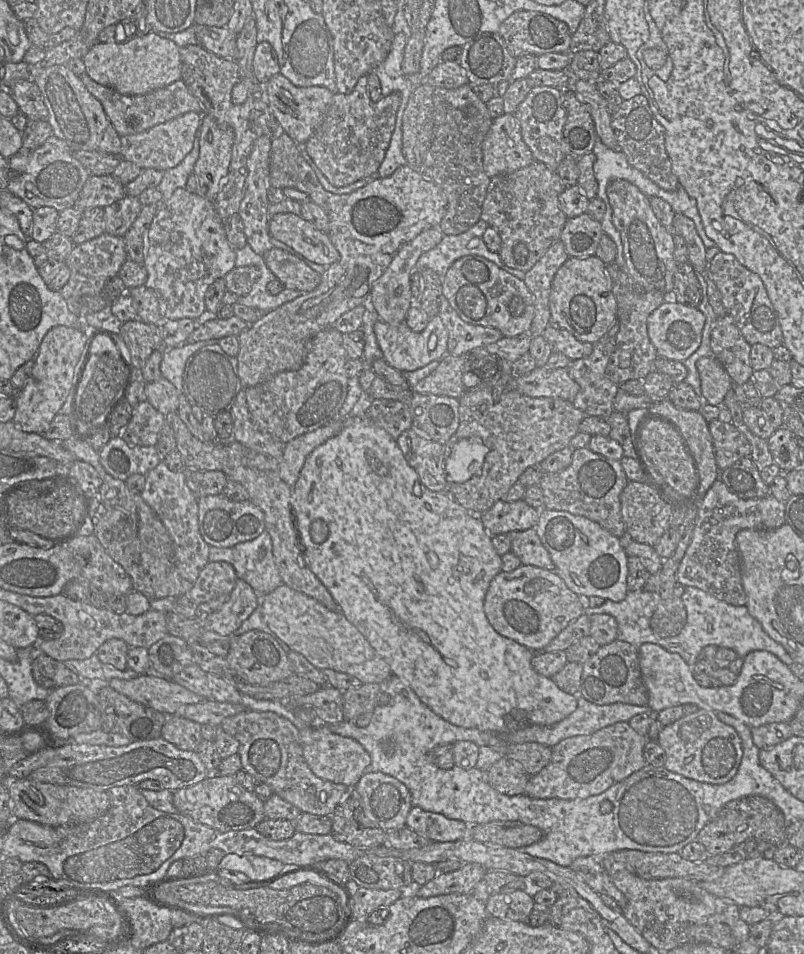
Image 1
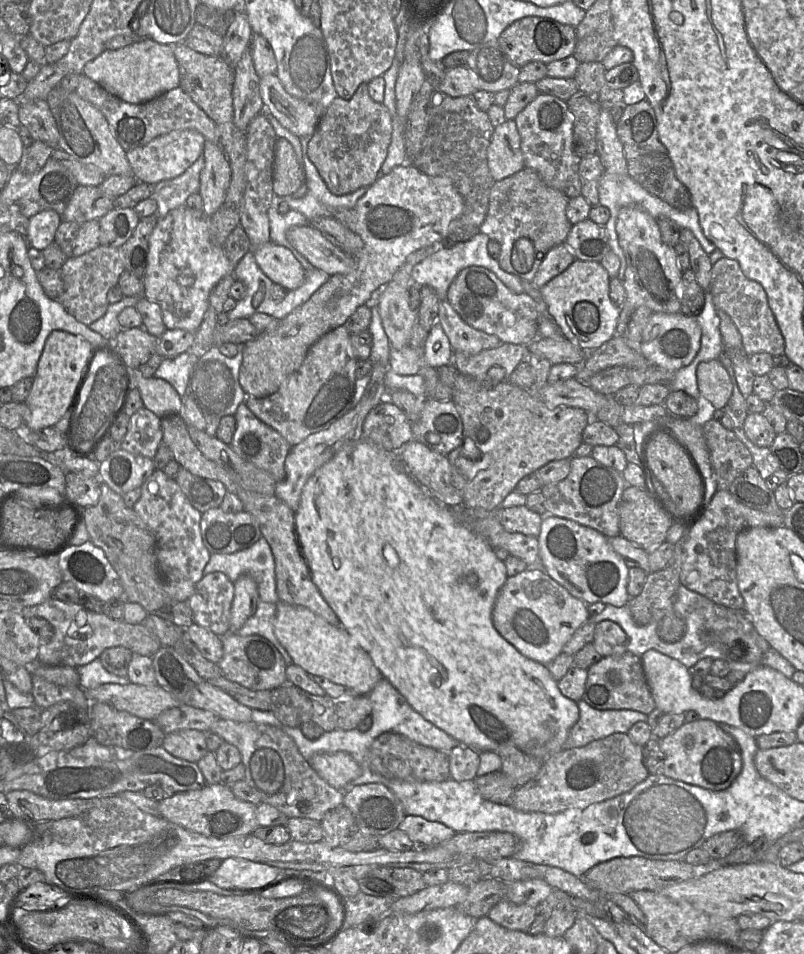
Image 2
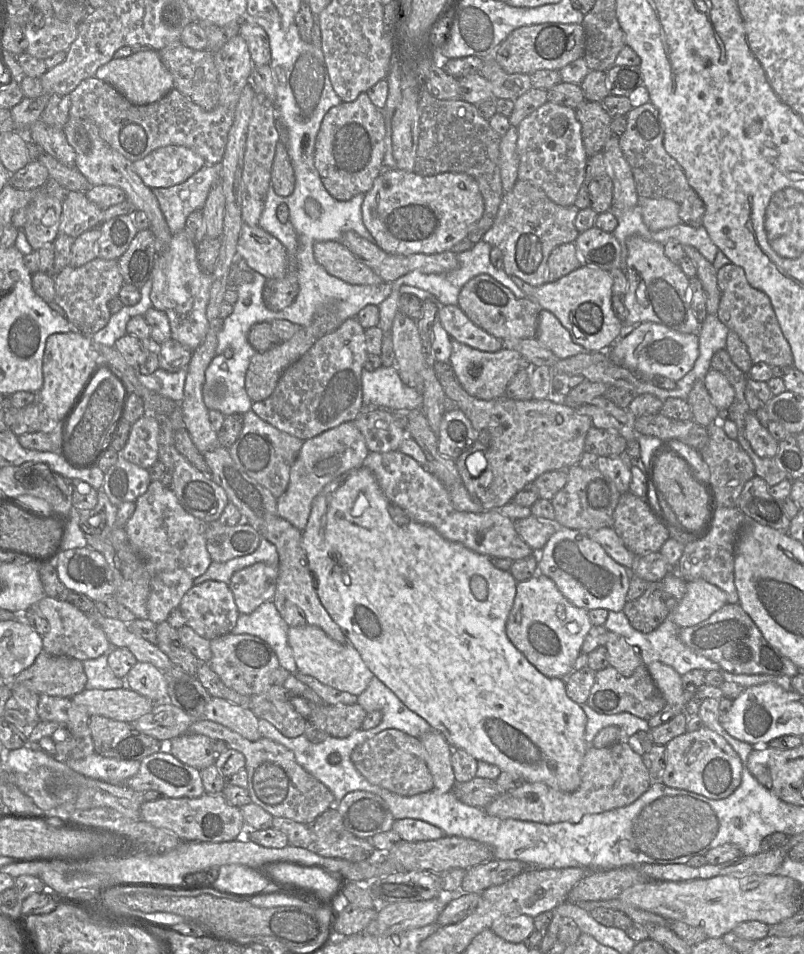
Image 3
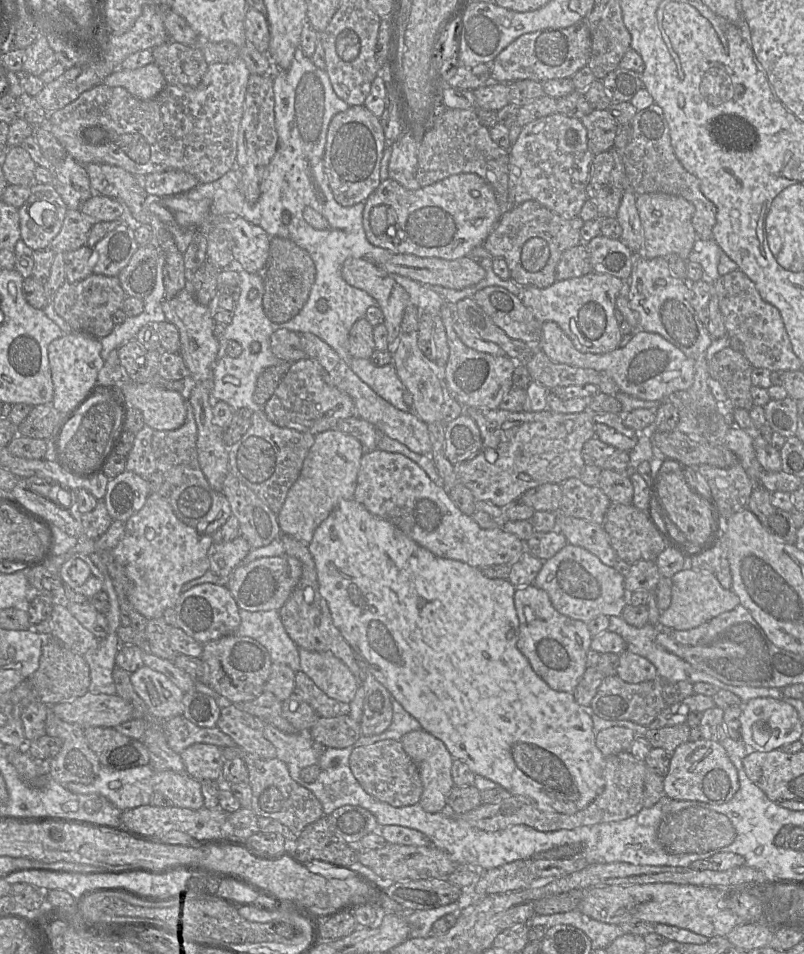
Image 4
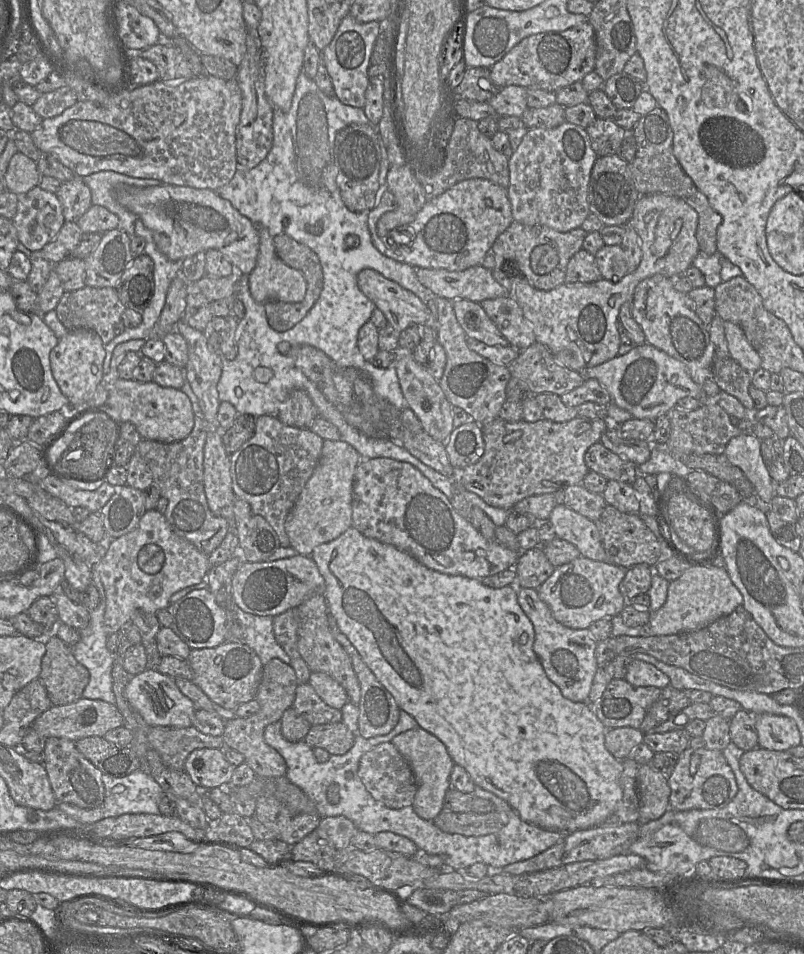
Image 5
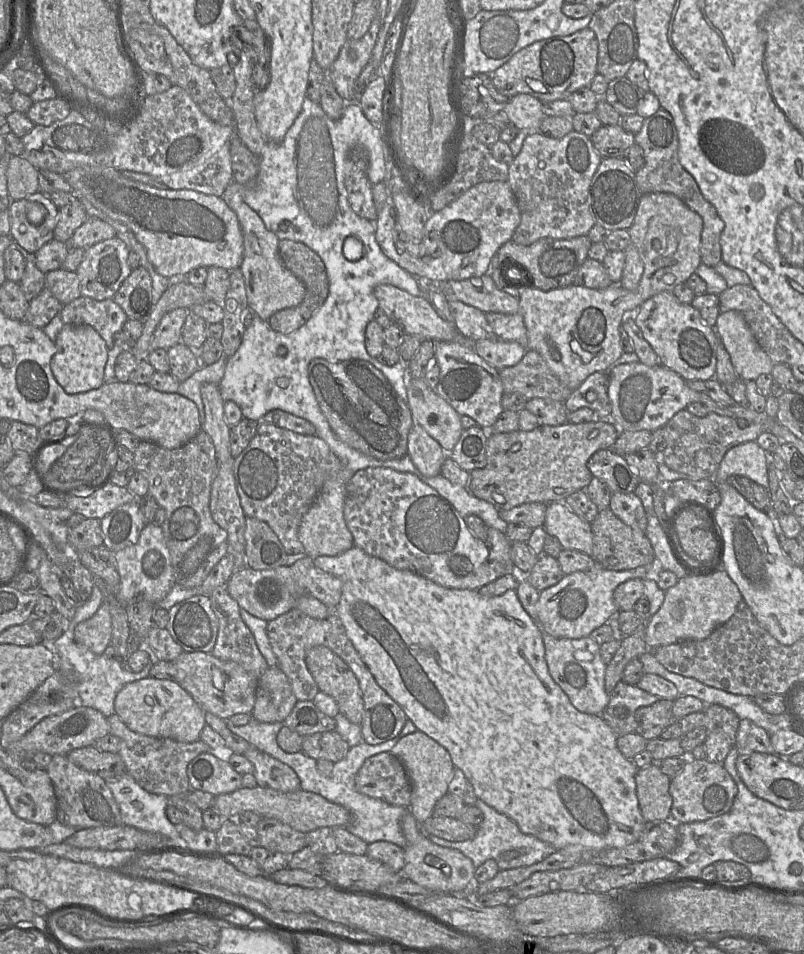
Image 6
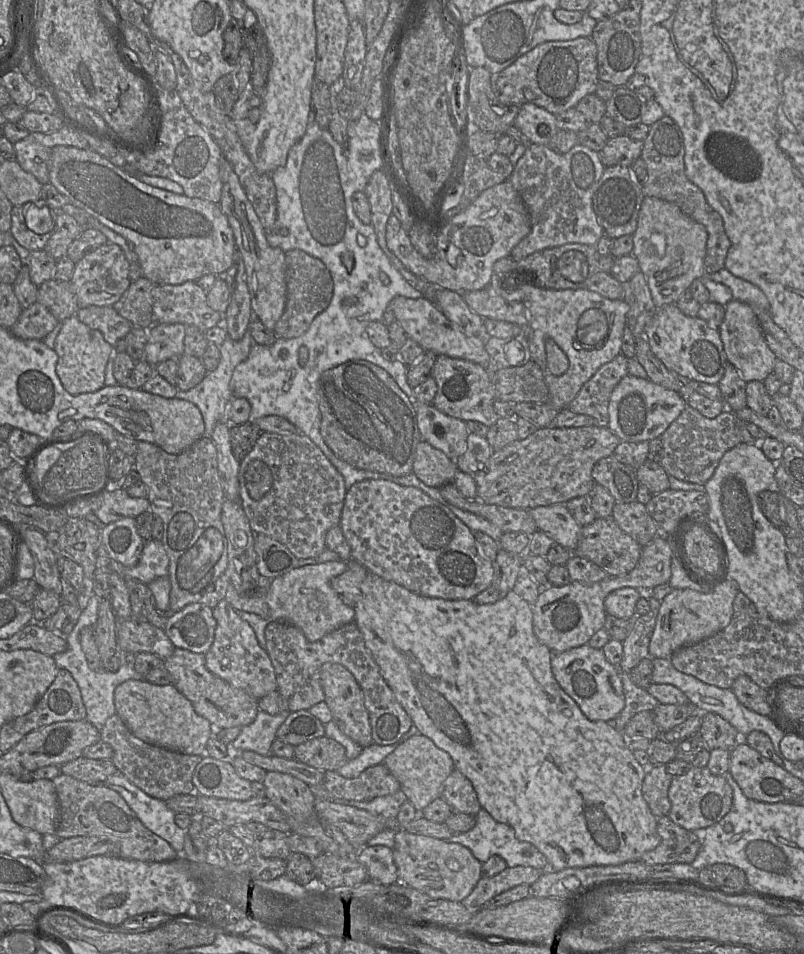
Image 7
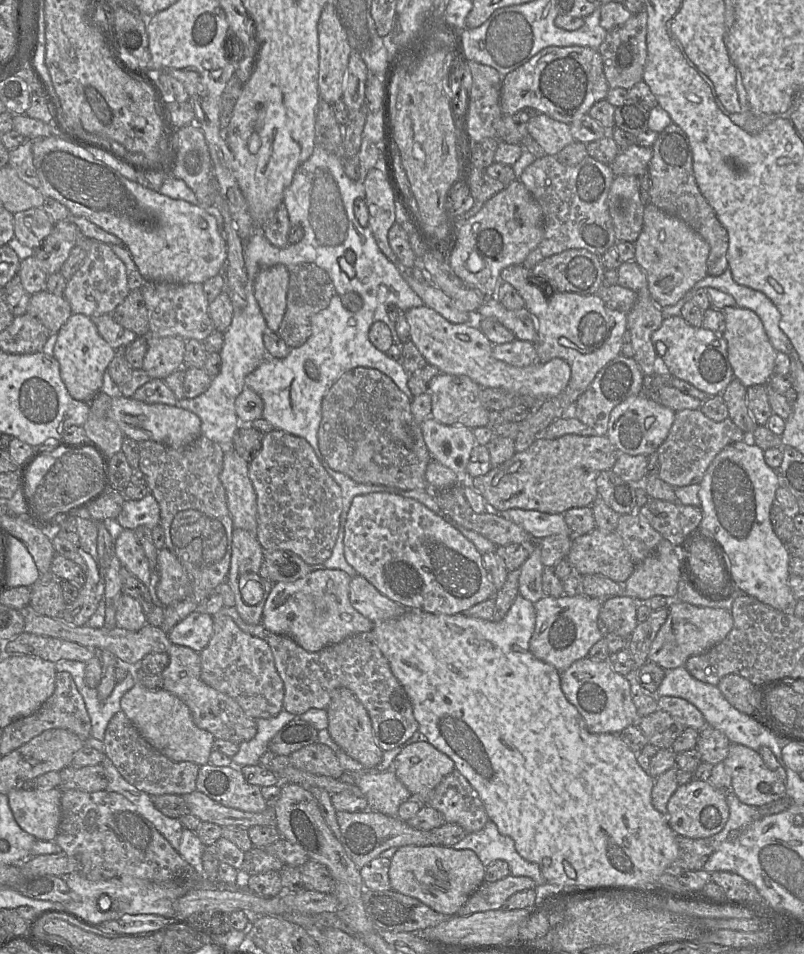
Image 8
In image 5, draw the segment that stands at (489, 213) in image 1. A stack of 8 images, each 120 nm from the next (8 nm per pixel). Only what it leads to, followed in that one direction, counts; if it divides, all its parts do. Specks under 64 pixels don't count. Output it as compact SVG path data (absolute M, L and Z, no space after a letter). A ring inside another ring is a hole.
M513 221L494 241L491 251L496 258L496 266L503 262L511 265L513 278L522 277L539 290L549 291L561 284L566 278L567 264L570 258L583 248L587 232L578 227L567 232L559 232L543 225L524 225Z

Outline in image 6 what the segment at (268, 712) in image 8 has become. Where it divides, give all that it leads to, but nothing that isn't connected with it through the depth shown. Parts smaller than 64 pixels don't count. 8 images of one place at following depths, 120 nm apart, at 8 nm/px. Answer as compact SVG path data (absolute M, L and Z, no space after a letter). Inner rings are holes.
M227 584L214 589L210 595L210 601L218 620L218 636L211 653L220 660L235 662L245 670L260 676L269 665L261 654L254 635L243 621L240 614L240 606L229 594Z

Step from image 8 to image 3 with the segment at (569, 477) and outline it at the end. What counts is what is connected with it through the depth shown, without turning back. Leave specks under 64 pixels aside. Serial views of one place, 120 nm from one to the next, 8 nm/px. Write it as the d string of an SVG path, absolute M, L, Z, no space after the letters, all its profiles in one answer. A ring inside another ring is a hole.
M434 361L434 371L445 395L454 401L470 420L475 430L475 440L456 460L456 468L467 491L480 500L485 510L498 510L512 502L514 496L538 476L554 470L567 470L580 462L584 451L584 442L588 430L592 427L587 415L564 403L560 398L514 400L506 395L492 399L481 400L468 394L460 385L450 362ZM475 452L481 452L487 461L486 469L477 477L473 477L466 468L466 458Z

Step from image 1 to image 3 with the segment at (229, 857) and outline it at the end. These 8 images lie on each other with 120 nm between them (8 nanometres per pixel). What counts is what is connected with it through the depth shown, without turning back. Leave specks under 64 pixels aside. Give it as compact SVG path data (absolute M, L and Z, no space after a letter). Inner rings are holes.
M228 864L220 867L219 876L213 888L237 895L256 895L267 886L266 879L260 875L257 868Z

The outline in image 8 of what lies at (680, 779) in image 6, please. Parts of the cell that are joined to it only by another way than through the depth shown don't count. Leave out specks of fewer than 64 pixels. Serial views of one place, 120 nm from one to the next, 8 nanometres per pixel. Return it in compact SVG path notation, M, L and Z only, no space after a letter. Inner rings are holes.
M693 779L679 785L667 804L667 820L670 827L681 836L708 838L719 833L729 818L726 795L718 791L709 781Z

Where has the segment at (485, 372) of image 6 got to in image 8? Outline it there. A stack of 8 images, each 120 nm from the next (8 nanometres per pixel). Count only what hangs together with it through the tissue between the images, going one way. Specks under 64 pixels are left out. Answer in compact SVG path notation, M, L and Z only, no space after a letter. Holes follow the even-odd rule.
M439 373L431 380L428 389L432 398L431 416L436 421L445 425L464 425L470 429L488 426L489 410L483 406L480 400L479 394L481 389L482 388L468 376Z

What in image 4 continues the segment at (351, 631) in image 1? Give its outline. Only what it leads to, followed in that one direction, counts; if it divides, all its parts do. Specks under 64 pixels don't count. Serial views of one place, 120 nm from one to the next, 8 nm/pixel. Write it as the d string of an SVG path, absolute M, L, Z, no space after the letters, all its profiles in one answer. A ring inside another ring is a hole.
M299 648L300 668L328 697L349 704L359 687L349 668L330 652Z

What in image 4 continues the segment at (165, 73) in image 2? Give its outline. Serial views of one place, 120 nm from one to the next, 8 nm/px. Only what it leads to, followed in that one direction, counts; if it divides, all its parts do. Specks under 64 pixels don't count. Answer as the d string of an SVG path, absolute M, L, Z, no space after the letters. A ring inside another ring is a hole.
M153 62L138 69L118 69L105 78L110 87L123 87L139 100L157 96L167 85L159 67Z

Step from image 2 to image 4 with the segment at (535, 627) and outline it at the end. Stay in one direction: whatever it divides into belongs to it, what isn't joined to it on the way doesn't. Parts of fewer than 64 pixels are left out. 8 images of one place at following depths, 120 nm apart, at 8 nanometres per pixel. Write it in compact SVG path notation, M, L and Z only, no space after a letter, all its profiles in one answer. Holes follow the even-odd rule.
M535 585L517 588L514 602L519 619L518 649L552 689L573 694L587 668L587 654L593 639L588 623L559 613L547 592Z

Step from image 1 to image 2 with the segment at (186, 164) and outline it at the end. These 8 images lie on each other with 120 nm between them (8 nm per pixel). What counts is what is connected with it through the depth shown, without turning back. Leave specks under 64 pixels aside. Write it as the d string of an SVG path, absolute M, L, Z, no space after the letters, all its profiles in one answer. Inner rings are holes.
M204 156L199 158L180 176L163 180L153 186L151 197L157 203L157 218L169 211L186 205L187 198L200 190L200 173L204 167Z

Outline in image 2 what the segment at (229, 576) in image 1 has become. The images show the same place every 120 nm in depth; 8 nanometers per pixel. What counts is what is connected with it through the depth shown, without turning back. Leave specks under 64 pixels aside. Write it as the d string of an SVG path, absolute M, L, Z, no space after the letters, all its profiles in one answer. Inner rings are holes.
M222 572L204 575L196 584L188 602L194 623L224 637L230 630L234 582Z

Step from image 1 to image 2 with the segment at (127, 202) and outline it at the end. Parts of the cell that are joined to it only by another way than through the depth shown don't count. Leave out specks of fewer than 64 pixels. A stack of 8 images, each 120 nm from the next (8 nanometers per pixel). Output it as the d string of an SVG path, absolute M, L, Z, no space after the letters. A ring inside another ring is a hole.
M113 208L99 219L99 245L119 248L132 236L139 220L134 208Z

